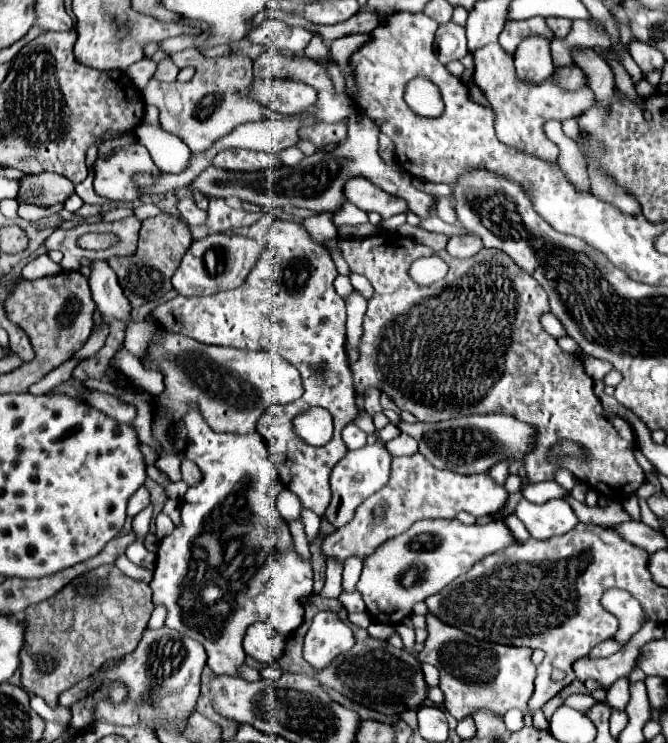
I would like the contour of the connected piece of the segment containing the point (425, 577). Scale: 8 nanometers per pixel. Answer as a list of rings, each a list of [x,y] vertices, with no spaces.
[[[456,518],[418,520],[400,536],[382,542],[382,546],[364,562],[358,592],[372,620],[398,626],[412,612],[416,602],[440,592],[460,574],[466,574],[474,562],[504,550],[514,542],[516,538],[502,518],[488,524],[462,524]]]

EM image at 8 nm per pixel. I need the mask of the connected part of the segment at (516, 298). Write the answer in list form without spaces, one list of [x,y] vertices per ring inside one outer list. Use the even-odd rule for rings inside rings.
[[[372,234],[372,236],[366,236],[366,238],[344,238],[338,237],[340,250],[342,250],[343,257],[349,265],[351,272],[360,272],[364,274],[372,288],[374,288],[374,294],[372,298],[368,300],[368,310],[366,310],[366,316],[364,316],[364,334],[360,338],[360,352],[362,352],[362,358],[352,364],[352,378],[354,378],[354,390],[356,392],[364,392],[368,388],[378,388],[382,390],[384,394],[388,394],[396,406],[400,410],[408,410],[412,412],[418,420],[422,422],[440,422],[440,420],[450,420],[462,412],[466,414],[492,414],[492,412],[498,412],[498,414],[514,414],[514,418],[526,422],[526,424],[532,424],[534,430],[538,430],[538,438],[534,438],[534,450],[530,450],[530,454],[526,454],[526,466],[530,472],[538,472],[536,480],[542,482],[542,480],[554,480],[554,474],[558,468],[566,468],[570,470],[580,482],[588,484],[590,488],[598,490],[604,498],[612,498],[612,500],[626,500],[630,494],[636,494],[636,490],[646,482],[646,474],[644,470],[640,468],[640,464],[636,462],[636,442],[634,442],[634,436],[632,436],[632,428],[628,424],[624,424],[622,428],[620,426],[612,426],[610,424],[610,416],[604,412],[598,396],[594,394],[594,384],[592,380],[588,378],[588,374],[582,370],[582,360],[576,356],[576,354],[570,354],[570,352],[564,352],[556,338],[550,336],[542,324],[540,324],[540,318],[542,314],[550,312],[550,304],[548,304],[548,294],[542,290],[542,286],[538,286],[538,282],[534,280],[534,276],[526,274],[524,270],[518,270],[518,266],[514,264],[512,258],[508,258],[508,254],[502,254],[502,250],[494,250],[494,248],[482,248],[478,254],[474,254],[472,258],[450,258],[450,254],[446,254],[446,250],[442,250],[438,256],[442,256],[442,260],[448,264],[448,274],[444,280],[438,280],[430,286],[420,286],[416,282],[412,282],[408,270],[410,270],[410,264],[412,260],[416,258],[422,258],[422,256],[430,256],[432,250],[414,242],[412,238],[406,238],[406,236],[400,236],[400,234]],[[558,438],[572,438],[576,442],[580,442],[582,446],[588,448],[590,452],[590,460],[588,462],[580,462],[580,466],[572,466],[572,460],[566,460],[566,462],[560,462],[558,464],[550,464],[546,460],[546,454],[548,454],[548,448],[554,444],[554,440]]]

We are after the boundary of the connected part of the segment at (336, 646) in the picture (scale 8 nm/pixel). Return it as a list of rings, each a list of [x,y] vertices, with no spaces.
[[[318,612],[304,638],[304,658],[314,670],[330,666],[330,662],[354,646],[352,628],[334,612]]]

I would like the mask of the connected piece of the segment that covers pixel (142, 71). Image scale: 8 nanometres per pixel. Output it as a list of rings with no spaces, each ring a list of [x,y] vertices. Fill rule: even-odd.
[[[144,56],[144,58],[138,60],[134,66],[130,66],[130,68],[126,70],[126,74],[128,74],[130,80],[134,80],[136,86],[142,90],[142,86],[146,86],[146,82],[148,82],[148,80],[152,78],[152,74],[154,74],[154,66],[156,66],[156,62],[154,62],[152,58]]]

